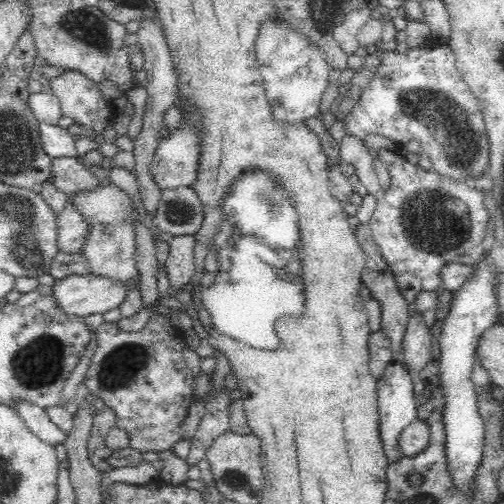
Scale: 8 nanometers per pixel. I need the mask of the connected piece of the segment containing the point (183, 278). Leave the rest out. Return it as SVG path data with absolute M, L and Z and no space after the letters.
M193 234L172 236L167 244L169 251L165 271L171 282L173 296L180 288L184 288L184 284L191 282L192 274L194 274L195 236Z

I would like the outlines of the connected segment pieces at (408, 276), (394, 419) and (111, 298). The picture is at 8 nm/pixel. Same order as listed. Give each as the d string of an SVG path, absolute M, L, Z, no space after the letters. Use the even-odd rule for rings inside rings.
M380 149L376 155L388 169L391 186L386 192L375 195L377 206L368 223L373 240L394 273L398 290L410 303L422 290L441 290L440 268L446 262L457 260L460 254L478 258L483 251L482 238L486 234L488 212L484 207L483 194L472 184L449 178L434 170L425 171L418 164L411 164L400 152Z
M397 357L386 367L385 373L377 378L377 387L379 410L378 430L380 439L382 439L382 449L384 449L384 455L386 455L386 462L389 465L404 457L398 447L398 439L406 426L414 422L414 419L417 417L416 410L418 410L419 406L416 405L410 373L404 369L404 365L402 365L402 362L399 362Z
M86 272L54 279L50 297L54 297L62 312L85 317L116 308L126 298L126 290L124 283Z

